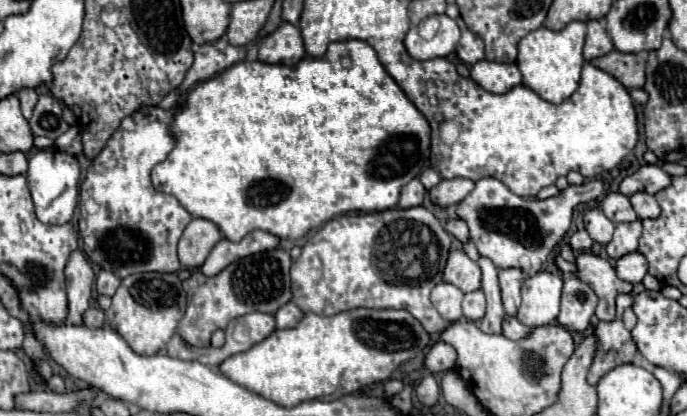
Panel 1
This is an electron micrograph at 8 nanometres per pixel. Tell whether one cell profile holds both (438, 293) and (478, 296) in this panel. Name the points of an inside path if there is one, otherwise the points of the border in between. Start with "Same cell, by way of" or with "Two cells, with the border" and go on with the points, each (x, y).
Two cells, with the border (464, 320), (462, 302), (464, 301), (465, 293)

